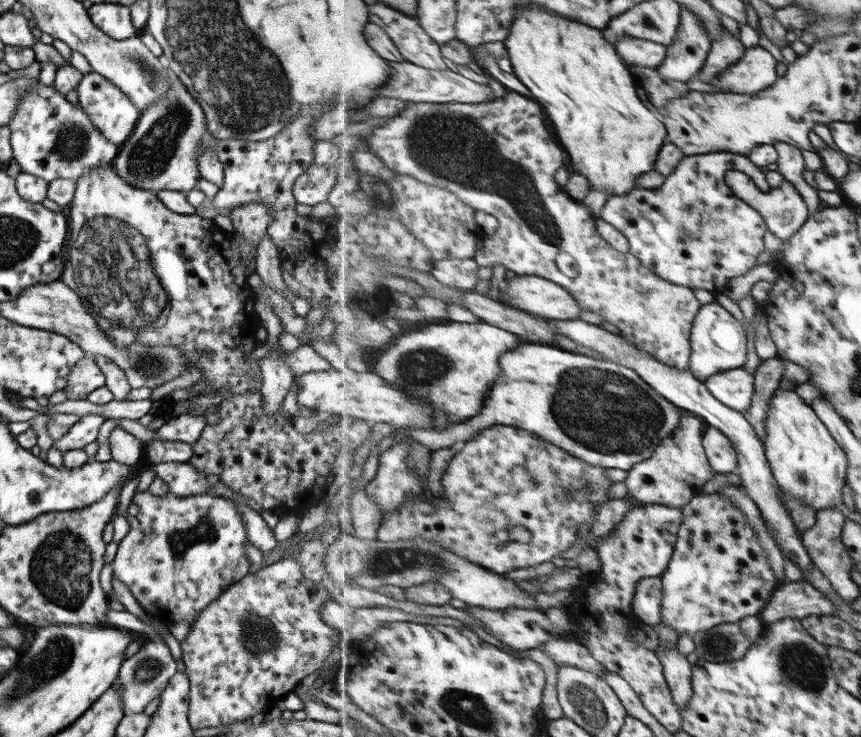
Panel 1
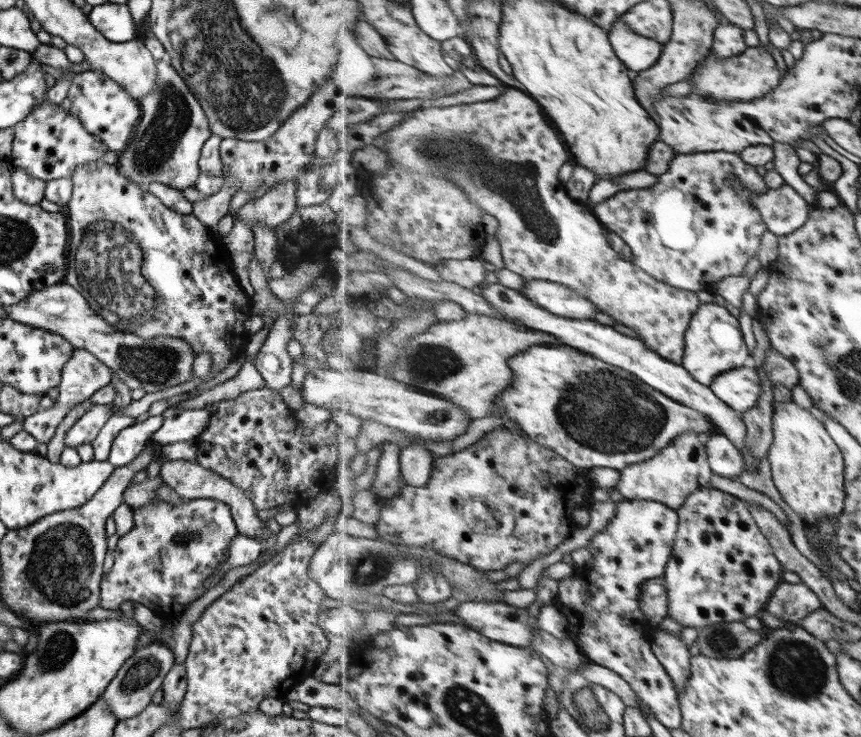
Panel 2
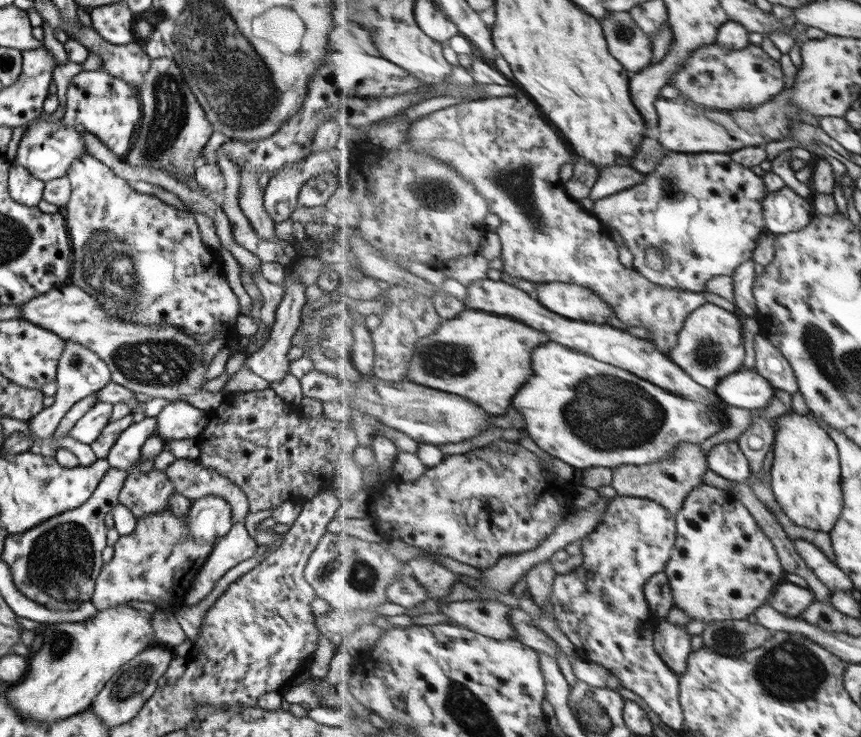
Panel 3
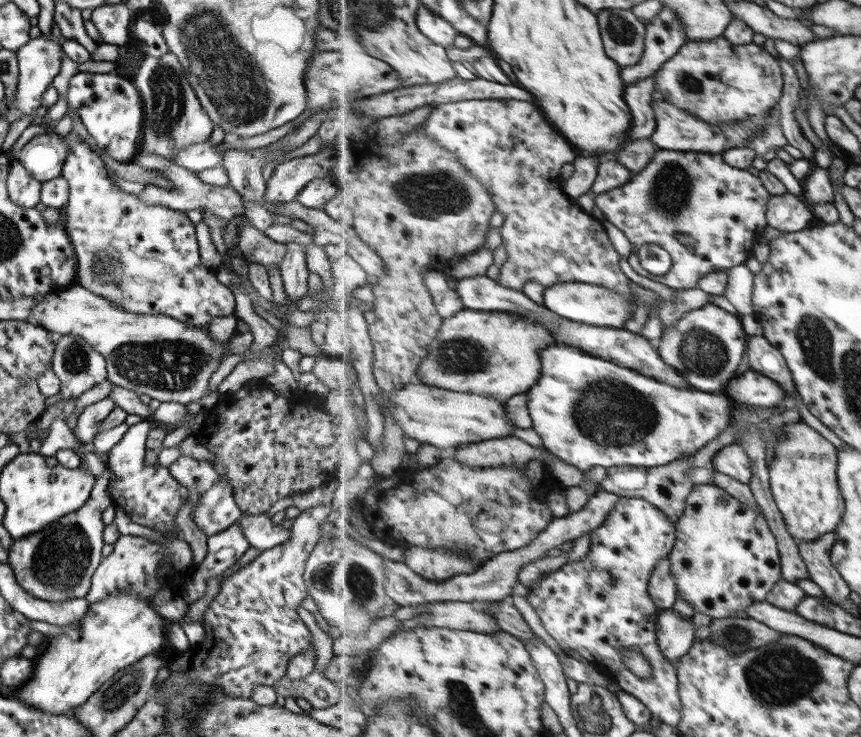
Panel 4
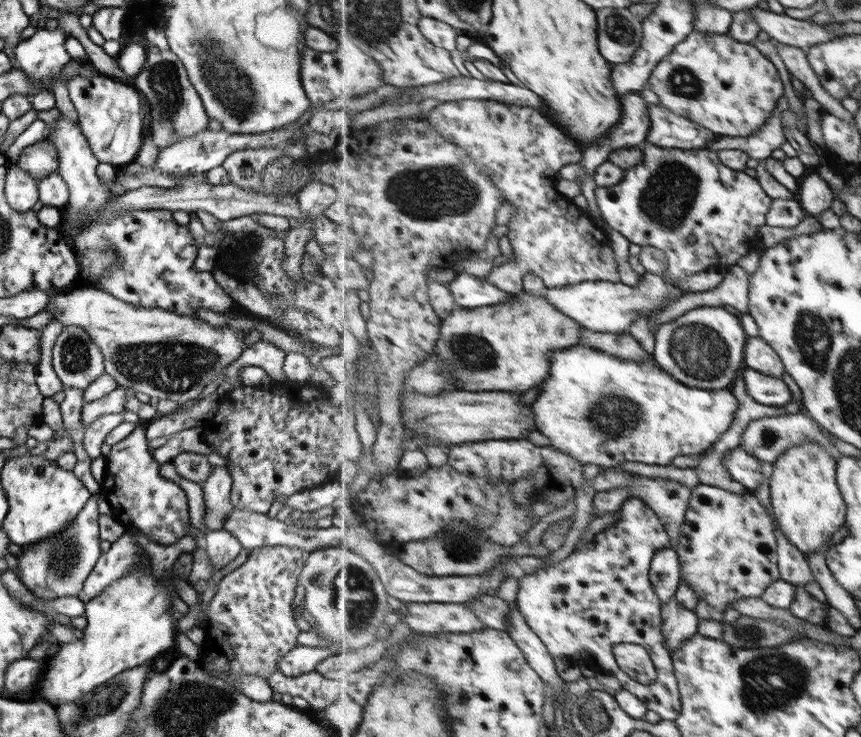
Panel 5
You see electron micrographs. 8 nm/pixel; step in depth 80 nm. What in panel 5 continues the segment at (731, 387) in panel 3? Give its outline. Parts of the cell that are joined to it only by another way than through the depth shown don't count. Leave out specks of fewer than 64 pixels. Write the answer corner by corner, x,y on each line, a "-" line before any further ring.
746,368
742,372
747,392
759,404
770,407
785,406
791,402
791,390
781,378
767,376
762,372

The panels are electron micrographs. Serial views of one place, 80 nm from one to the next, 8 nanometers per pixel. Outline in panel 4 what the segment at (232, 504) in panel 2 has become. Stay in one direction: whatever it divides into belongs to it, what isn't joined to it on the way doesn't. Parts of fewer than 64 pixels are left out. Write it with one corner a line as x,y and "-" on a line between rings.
179,455
168,466
168,473
188,490
188,494
194,490
202,495
220,480
220,472
216,467
207,460
195,460
190,456

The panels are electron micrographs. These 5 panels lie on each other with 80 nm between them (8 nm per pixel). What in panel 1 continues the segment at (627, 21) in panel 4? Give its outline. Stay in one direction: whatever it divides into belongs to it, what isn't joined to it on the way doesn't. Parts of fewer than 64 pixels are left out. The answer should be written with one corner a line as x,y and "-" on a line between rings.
624,35
615,42
619,56
627,65
657,69
667,59
667,46
651,40
639,40

